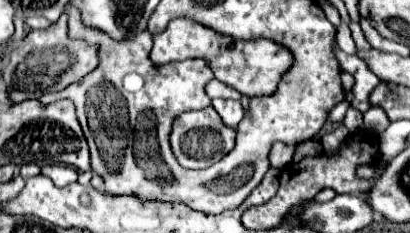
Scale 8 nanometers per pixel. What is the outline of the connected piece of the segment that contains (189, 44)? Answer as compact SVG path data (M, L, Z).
M174 19L164 33L154 35L154 47L150 53L154 65L166 65L172 61L184 59L202 59L214 71L216 79L234 87L246 97L262 97L272 95L280 81L280 75L292 65L292 53L280 43L274 41L236 41L228 35L220 35L204 25L196 25L196 21L188 19Z

